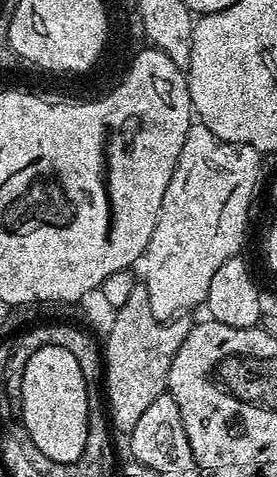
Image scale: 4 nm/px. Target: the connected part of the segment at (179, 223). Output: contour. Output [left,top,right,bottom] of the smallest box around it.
[145,123,261,320]

